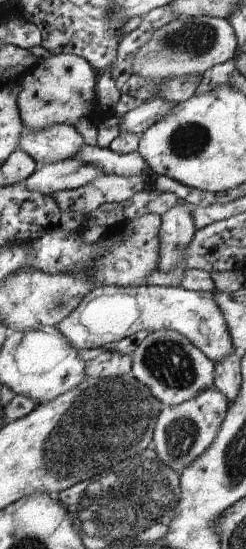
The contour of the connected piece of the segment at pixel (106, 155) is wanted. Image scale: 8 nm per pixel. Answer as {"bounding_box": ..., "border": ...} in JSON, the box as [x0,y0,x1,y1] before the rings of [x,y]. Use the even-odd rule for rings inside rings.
{"bounding_box":[74,145,153,177],"border":[[[85,145],[74,159],[87,161],[95,167],[103,167],[105,173],[133,177],[134,175],[148,175],[153,177],[149,163],[137,151],[130,154],[115,153],[110,147],[101,148],[99,145],[91,147]]]}

